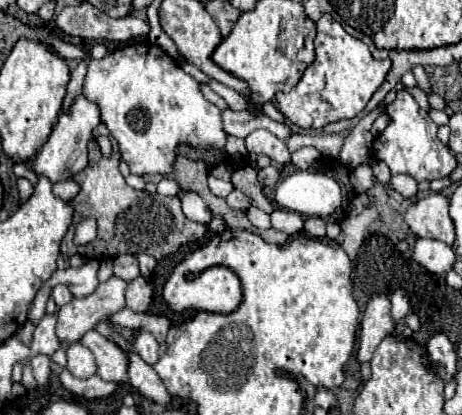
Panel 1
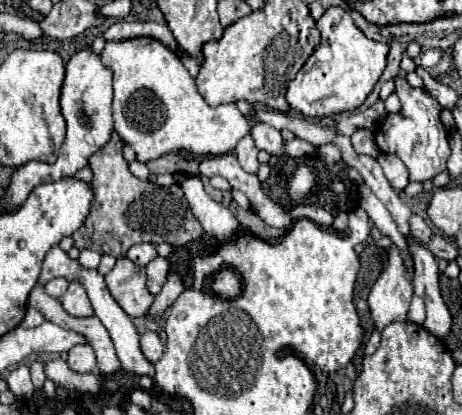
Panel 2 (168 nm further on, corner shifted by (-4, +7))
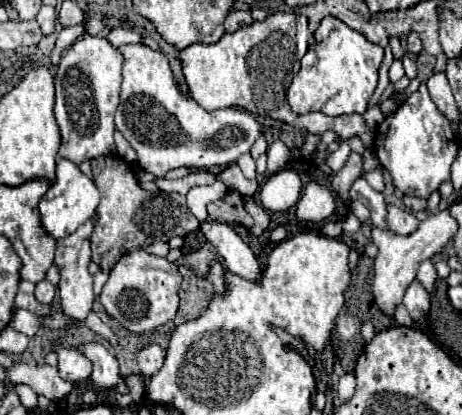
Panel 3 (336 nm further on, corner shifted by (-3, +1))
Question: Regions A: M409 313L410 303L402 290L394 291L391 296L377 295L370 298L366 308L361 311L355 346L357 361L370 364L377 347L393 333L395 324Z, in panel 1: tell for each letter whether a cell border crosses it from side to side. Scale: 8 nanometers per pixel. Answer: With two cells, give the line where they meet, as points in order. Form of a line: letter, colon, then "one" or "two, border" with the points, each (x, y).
A: two, border (390, 296), (389, 313), (395, 323)

